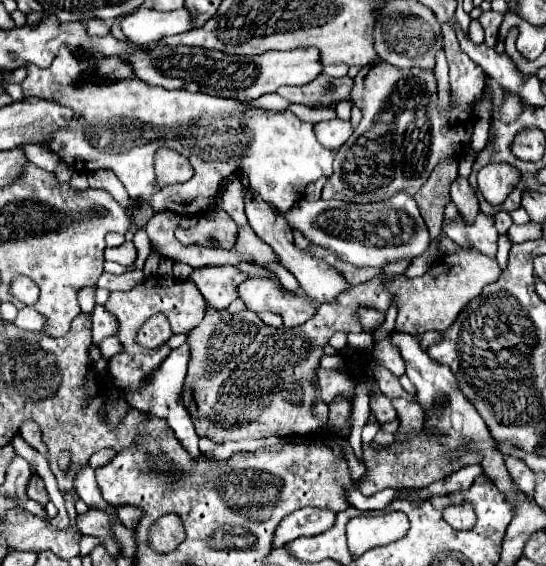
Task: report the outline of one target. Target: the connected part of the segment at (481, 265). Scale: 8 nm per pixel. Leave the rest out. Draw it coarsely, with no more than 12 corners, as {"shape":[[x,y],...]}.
{"shape":[[458,249],[422,277],[394,277],[396,329],[444,331],[502,271]]}

